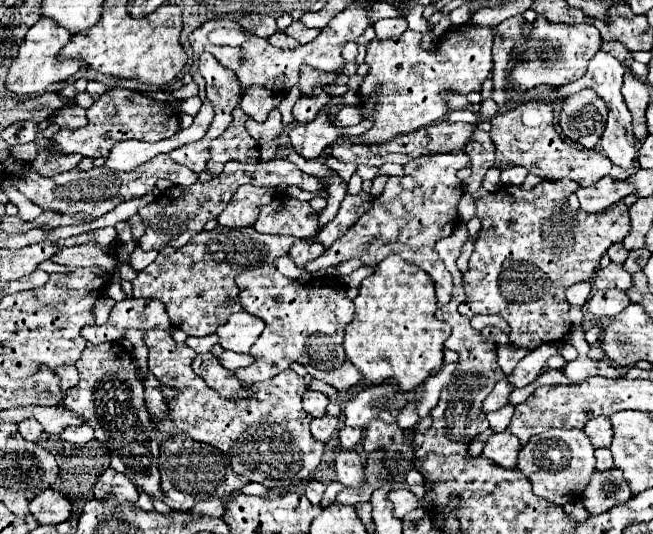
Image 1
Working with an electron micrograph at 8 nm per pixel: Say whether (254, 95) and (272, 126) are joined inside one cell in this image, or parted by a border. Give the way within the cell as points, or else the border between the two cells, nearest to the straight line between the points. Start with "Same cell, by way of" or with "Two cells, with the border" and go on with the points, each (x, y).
Two cells, with the border (249, 118), (255, 119), (259, 122), (264, 122), (268, 118), (269, 112), (271, 112), (272, 109), (279, 108)

